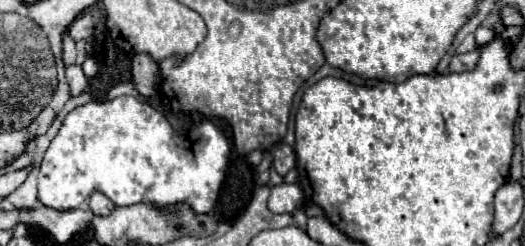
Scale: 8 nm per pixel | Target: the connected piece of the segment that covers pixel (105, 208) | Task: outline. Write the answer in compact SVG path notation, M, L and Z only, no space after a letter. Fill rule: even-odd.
M95 192L91 198L89 198L89 208L93 214L97 216L109 216L109 212L115 208L115 204L107 198L107 196L101 196L101 192Z

